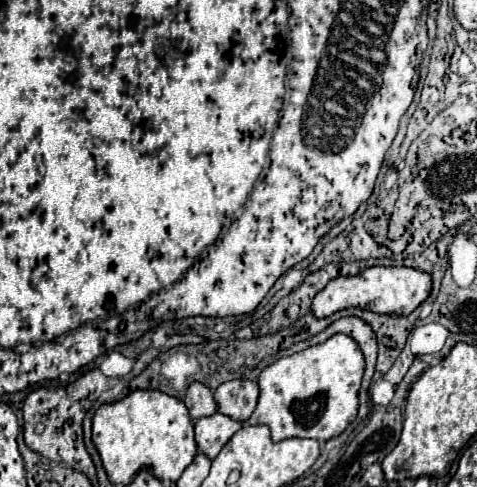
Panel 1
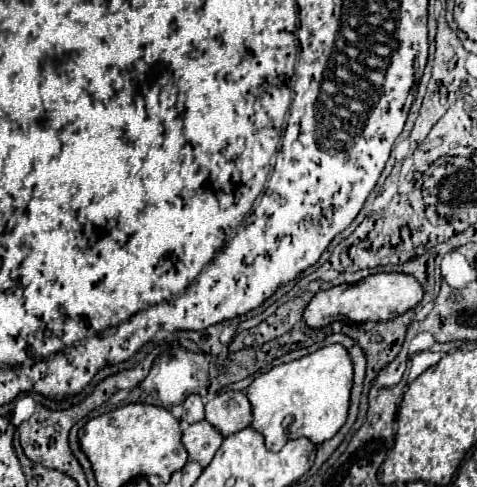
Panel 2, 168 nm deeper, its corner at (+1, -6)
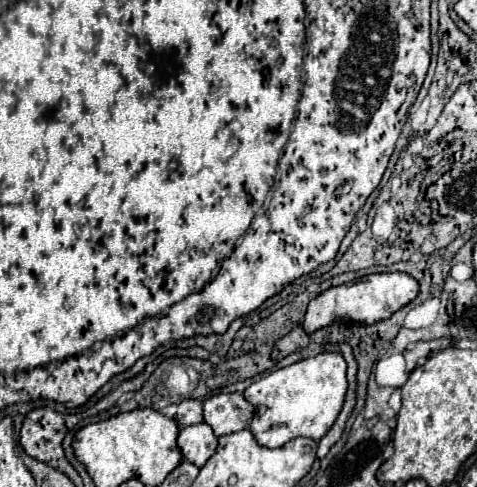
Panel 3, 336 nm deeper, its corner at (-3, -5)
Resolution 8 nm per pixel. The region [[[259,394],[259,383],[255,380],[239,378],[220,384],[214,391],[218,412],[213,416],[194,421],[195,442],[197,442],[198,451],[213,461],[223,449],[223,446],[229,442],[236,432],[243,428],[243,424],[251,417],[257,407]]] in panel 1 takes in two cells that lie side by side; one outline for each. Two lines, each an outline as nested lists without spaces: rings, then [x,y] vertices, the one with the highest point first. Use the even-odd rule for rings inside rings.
[[[247,378],[229,380],[214,391],[218,411],[244,423],[257,407],[259,394],[259,383]]]
[[[221,412],[199,418],[194,421],[195,442],[198,451],[212,461],[217,457],[223,446],[243,428],[244,422],[233,420]]]

